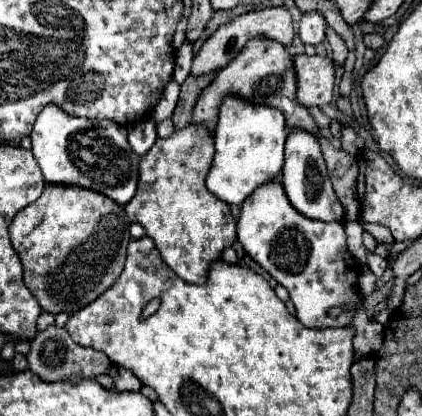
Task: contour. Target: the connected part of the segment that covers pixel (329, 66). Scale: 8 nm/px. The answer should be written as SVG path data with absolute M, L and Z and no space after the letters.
M296 55L294 67L298 77L298 101L304 107L328 105L336 79L336 63L322 55Z

